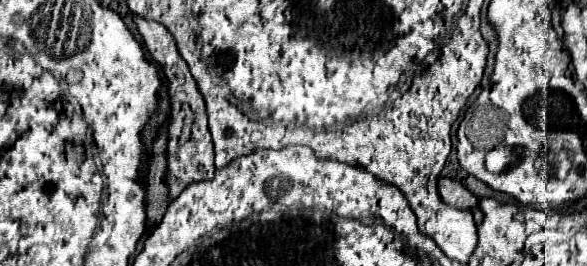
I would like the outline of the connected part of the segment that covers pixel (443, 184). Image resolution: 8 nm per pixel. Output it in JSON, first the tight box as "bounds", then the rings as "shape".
{"bounds":[439,179,477,209],"shape":[[[439,179],[439,195],[445,203],[473,203],[471,207],[477,209],[477,197],[453,179]]]}

